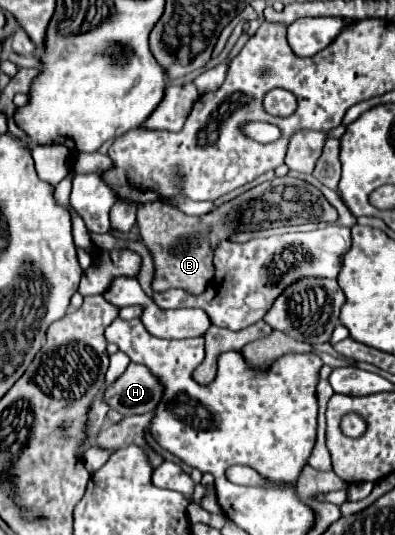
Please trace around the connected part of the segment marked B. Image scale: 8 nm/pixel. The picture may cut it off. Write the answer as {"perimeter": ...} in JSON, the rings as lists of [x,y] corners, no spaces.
{"perimeter":[[[279,177],[273,181],[261,183],[201,217],[183,215],[183,211],[171,205],[165,205],[161,201],[141,203],[137,209],[137,225],[139,225],[141,239],[151,251],[153,263],[155,263],[151,289],[167,291],[173,287],[181,287],[193,295],[203,293],[209,281],[213,279],[211,255],[219,241],[229,239],[239,231],[257,231],[257,229],[271,229],[281,225],[301,225],[311,221],[335,223],[337,211],[327,203],[327,199],[319,189],[293,177]]]}

